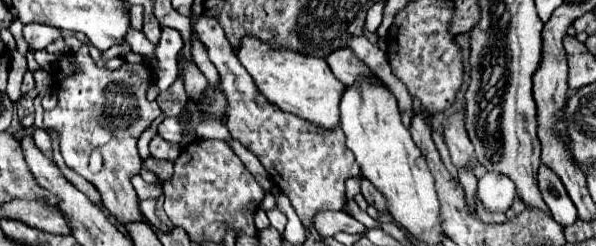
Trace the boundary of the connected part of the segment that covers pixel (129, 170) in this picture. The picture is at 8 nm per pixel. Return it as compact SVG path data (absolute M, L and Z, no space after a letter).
M83 42L83 46L77 52L69 54L69 58L77 66L75 74L67 76L67 78L57 78L59 70L53 72L53 78L57 80L55 82L57 106L51 112L45 112L43 126L47 130L53 130L59 134L59 138L61 138L59 150L61 150L65 164L69 168L73 168L77 174L81 174L83 178L87 178L91 184L95 184L95 188L103 196L105 208L121 224L135 222L135 220L141 220L139 200L137 200L137 194L131 186L131 178L135 174L139 174L139 170L141 170L141 156L137 150L137 140L143 134L143 130L147 130L155 122L155 118L161 114L157 100L153 100L153 102L147 100L147 90L153 84L153 68L145 62L139 62L139 64L127 64L125 62L117 70L99 68L89 54L89 46L91 46L91 42Z

